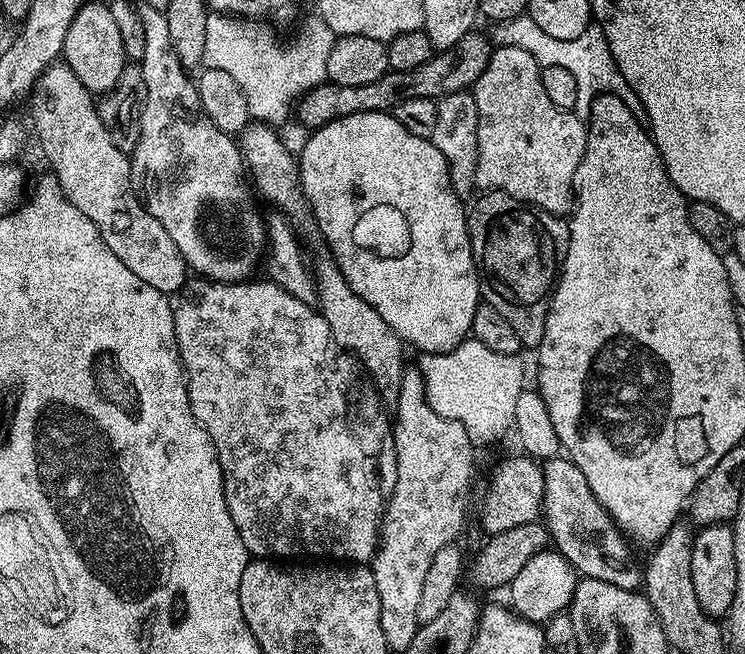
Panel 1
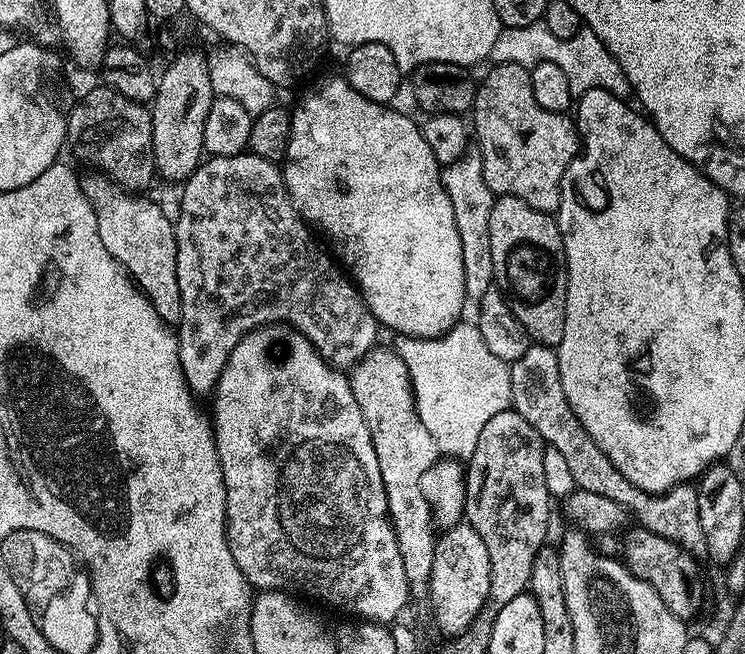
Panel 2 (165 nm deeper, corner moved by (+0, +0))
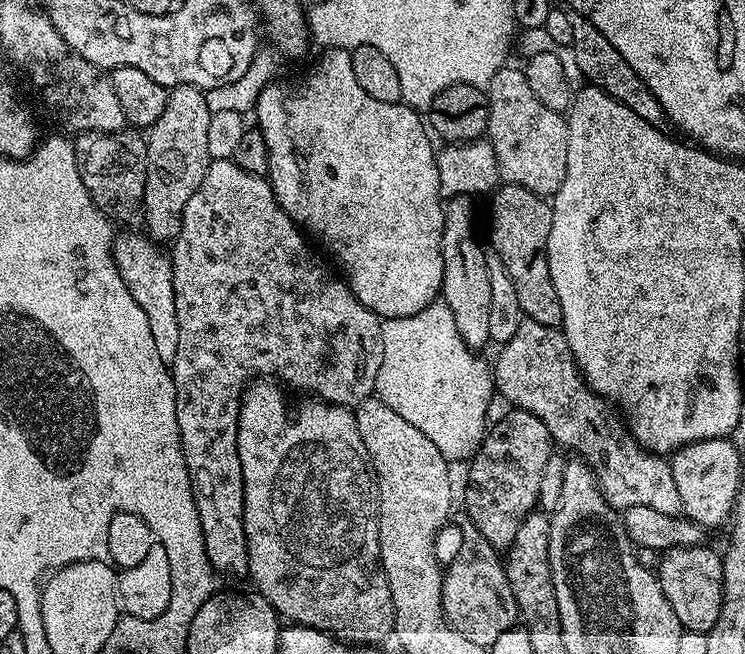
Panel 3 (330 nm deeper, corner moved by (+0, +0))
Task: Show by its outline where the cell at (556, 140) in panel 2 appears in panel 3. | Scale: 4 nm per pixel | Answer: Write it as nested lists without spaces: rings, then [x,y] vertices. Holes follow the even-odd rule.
[[[505,66],[494,74],[488,83],[488,128],[486,139],[494,146],[494,154],[498,158],[498,170],[507,183],[522,186],[522,190],[530,190],[534,194],[551,198],[562,186],[566,178],[566,150],[568,149],[568,121],[563,115],[550,106],[542,106],[534,90],[530,90],[530,82],[526,82],[523,67]]]

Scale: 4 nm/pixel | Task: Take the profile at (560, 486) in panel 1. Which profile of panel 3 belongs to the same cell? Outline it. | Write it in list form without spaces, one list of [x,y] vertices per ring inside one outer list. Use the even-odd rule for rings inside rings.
[[[708,546],[694,548],[671,548],[659,557],[658,579],[662,586],[662,594],[666,594],[666,602],[670,602],[670,610],[678,614],[681,629],[690,632],[707,634],[718,620],[723,606],[723,562],[719,551],[711,552]]]

